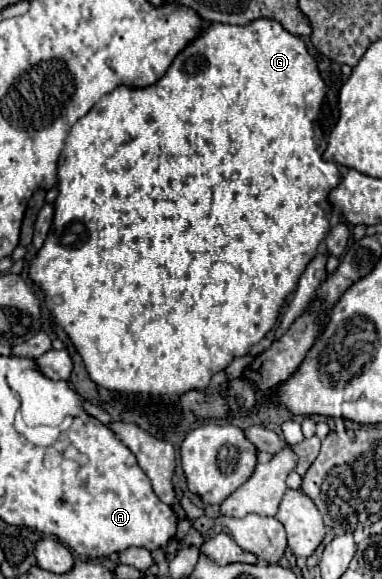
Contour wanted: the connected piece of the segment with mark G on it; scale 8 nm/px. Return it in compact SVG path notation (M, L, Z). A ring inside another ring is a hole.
M258 19L250 25L224 25L224 23L212 23L208 25L194 43L190 43L184 51L178 53L178 57L174 59L174 63L170 65L170 69L166 71L166 75L162 79L158 79L154 85L144 87L144 89L130 89L130 87L118 87L116 91L104 95L88 115L84 115L82 119L76 121L76 125L70 131L68 137L68 145L64 145L62 155L58 159L58 197L54 201L54 223L52 223L52 231L48 233L44 245L38 249L38 253L32 257L30 265L28 265L28 279L32 283L36 283L42 291L44 291L44 303L46 307L52 311L52 315L56 317L58 325L68 333L70 341L74 343L74 347L78 349L80 357L84 359L84 365L92 377L94 383L106 387L108 391L120 391L120 393L146 393L146 395L168 395L168 397L178 397L190 389L206 389L210 385L210 379L214 373L226 369L232 359L242 357L250 351L250 347L254 343L258 343L276 323L280 307L284 303L284 299L296 289L300 275L304 273L306 265L310 263L310 259L318 253L320 243L324 241L324 237L330 231L330 215L332 215L332 205L328 201L328 193L340 183L340 171L336 167L336 163L332 161L324 161L322 153L326 149L326 141L324 141L324 133L318 127L318 113L320 113L320 105L322 99L326 95L326 85L318 73L316 61L314 57L308 53L306 43L288 33L278 21L274 19Z

